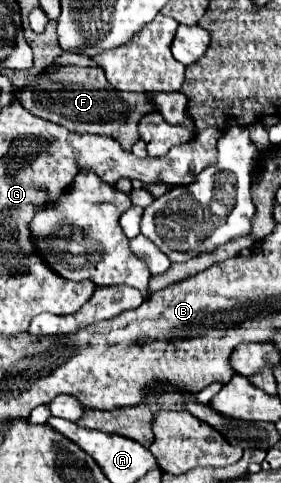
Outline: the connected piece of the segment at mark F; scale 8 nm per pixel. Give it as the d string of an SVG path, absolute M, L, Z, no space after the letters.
M56 66L52 70L46 70L36 78L36 84L24 86L16 92L16 100L34 116L42 120L50 120L52 102L56 100L56 122L70 132L96 132L96 134L108 134L116 138L126 150L132 148L132 144L138 140L138 122L144 114L154 112L154 106L148 100L148 94L132 94L132 92L118 92L112 88L112 84L106 80L106 74L100 66Z

